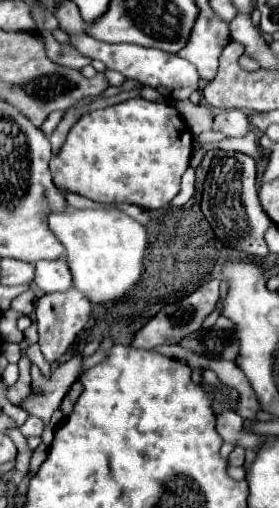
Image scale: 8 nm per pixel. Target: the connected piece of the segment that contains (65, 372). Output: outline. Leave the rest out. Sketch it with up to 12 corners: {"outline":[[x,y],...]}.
{"outline":[[83,355],[61,363],[49,379],[31,365],[33,391],[23,401],[29,415],[43,419],[41,438],[54,437],[51,417],[79,379]]}

